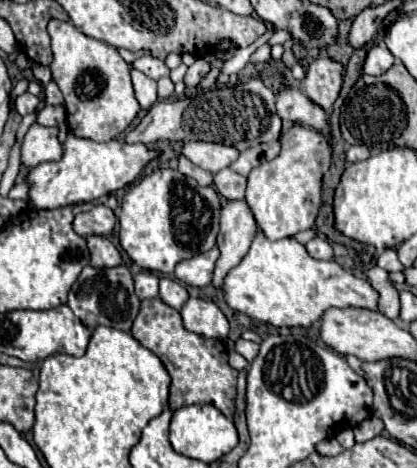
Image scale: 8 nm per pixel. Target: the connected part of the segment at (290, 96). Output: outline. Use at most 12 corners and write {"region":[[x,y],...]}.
{"region":[[301,89],[279,93],[277,115],[329,139],[329,115]]}

